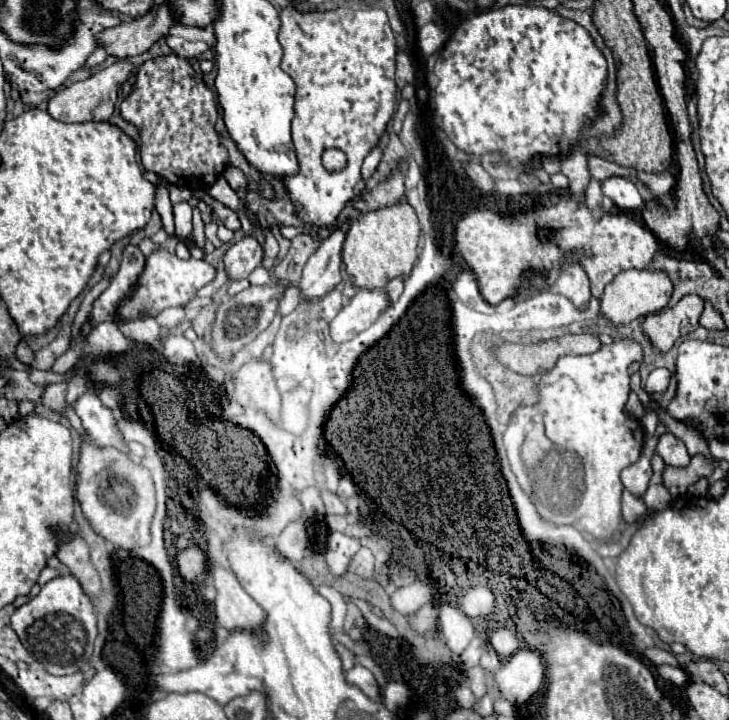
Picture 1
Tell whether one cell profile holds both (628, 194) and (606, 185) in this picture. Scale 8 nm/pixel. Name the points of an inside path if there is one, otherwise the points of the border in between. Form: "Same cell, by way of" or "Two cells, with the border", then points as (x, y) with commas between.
Same cell, by way of (625, 189)

